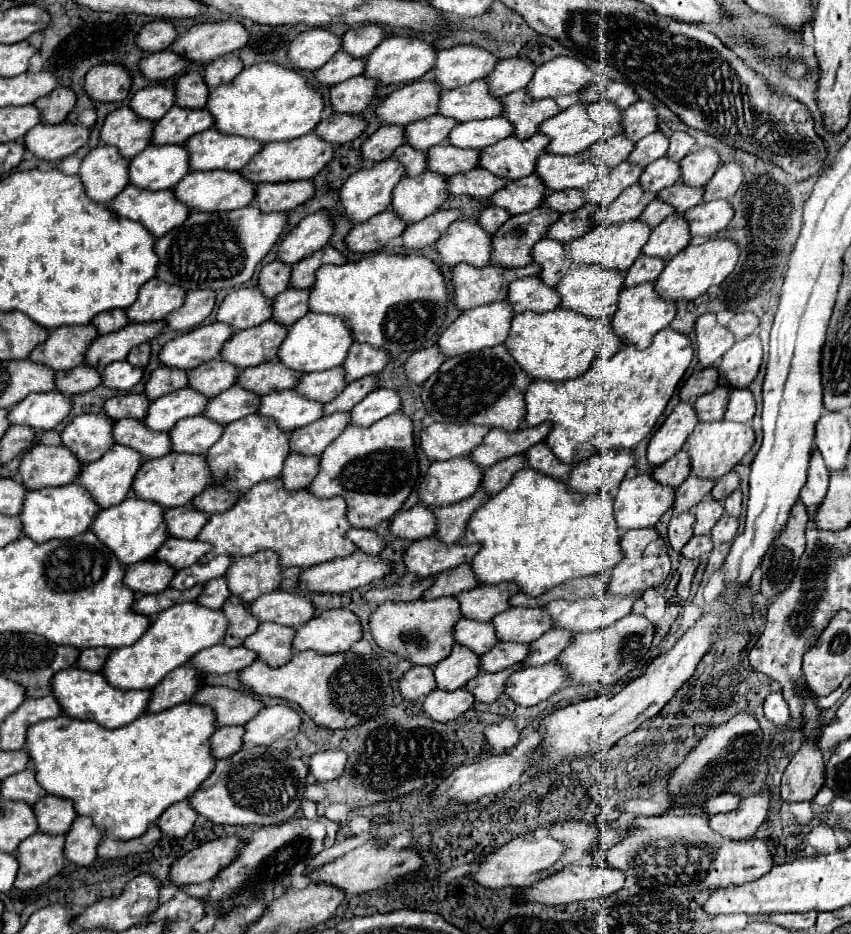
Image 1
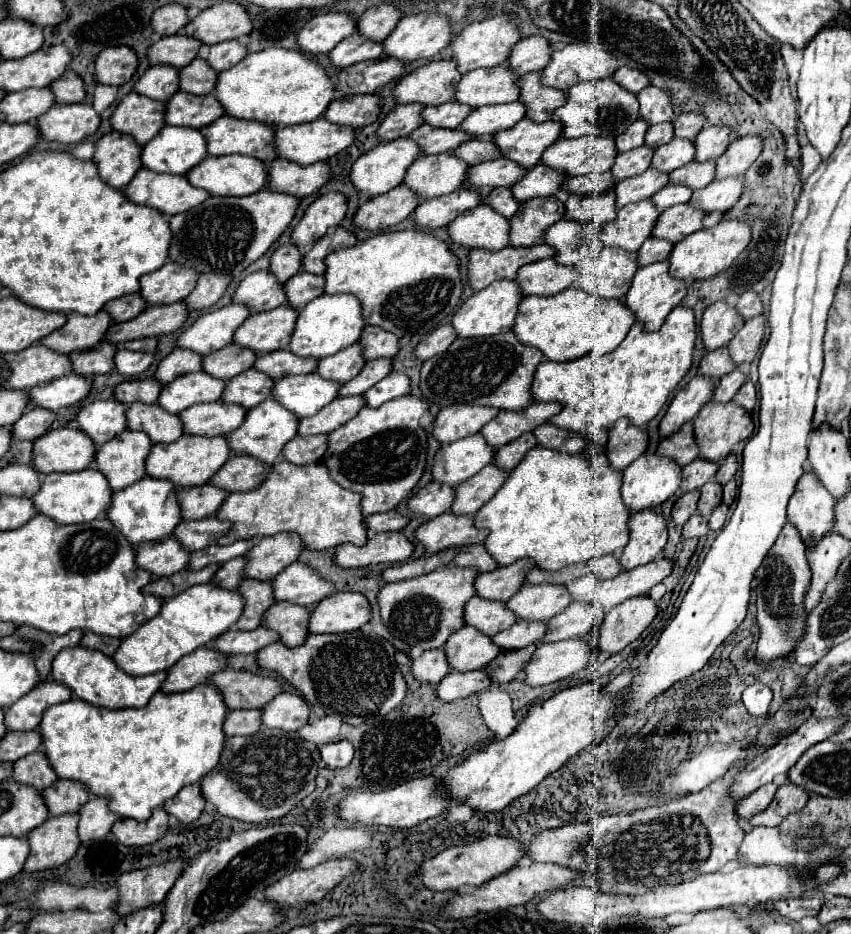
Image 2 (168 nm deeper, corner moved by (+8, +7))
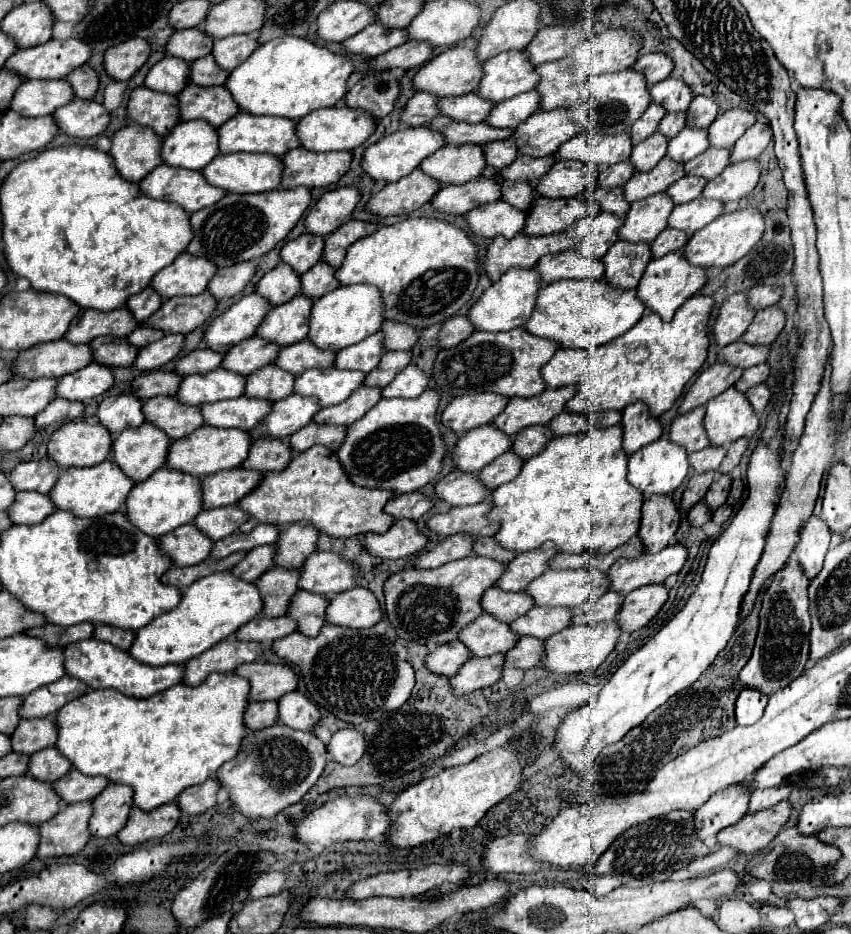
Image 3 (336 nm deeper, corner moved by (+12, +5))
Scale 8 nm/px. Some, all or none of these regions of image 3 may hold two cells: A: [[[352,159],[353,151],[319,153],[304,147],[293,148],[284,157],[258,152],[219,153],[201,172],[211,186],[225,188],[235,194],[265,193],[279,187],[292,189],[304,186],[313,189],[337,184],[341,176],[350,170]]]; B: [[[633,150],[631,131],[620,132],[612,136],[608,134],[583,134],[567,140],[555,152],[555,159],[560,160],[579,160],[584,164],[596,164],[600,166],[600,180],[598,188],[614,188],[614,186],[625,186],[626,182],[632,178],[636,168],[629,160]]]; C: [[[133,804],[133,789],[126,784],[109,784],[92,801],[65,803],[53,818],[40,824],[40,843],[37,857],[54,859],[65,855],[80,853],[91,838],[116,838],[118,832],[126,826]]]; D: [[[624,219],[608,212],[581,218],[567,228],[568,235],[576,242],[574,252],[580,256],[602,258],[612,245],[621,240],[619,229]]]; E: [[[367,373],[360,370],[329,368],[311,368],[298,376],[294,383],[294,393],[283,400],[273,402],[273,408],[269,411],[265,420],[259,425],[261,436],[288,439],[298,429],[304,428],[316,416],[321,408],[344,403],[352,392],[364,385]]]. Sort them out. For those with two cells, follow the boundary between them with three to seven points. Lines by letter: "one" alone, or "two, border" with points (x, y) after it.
A: two, border (282, 157), (282, 172), (281, 186)
B: two, border (628, 159), (617, 161), (601, 169)
C: two, border (92, 801), (92, 813), (88, 820), (88, 828), (92, 837)
D: one
E: two, border (294, 393), (311, 395), (321, 407)

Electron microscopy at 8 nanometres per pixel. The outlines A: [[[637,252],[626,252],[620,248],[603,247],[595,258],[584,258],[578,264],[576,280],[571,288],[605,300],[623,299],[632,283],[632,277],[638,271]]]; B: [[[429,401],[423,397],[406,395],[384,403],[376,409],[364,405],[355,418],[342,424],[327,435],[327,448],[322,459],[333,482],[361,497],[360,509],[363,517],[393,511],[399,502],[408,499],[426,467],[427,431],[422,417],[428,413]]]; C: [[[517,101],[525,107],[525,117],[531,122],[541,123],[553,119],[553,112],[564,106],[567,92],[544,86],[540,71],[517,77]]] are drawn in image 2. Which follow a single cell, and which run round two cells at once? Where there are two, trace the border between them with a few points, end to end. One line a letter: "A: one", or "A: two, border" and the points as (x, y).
A: one
B: one
C: one

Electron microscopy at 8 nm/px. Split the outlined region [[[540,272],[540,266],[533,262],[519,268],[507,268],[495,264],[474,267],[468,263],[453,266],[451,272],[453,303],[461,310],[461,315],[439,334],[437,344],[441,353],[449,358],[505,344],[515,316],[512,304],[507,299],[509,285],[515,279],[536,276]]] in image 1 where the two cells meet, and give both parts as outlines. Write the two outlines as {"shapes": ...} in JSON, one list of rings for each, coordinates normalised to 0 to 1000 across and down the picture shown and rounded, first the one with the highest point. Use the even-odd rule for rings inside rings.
{"shapes":[[[[550,282],[532,285],[532,324],[542,333],[565,327],[590,322],[597,317],[598,305],[605,299],[630,296],[636,291],[632,283],[622,282],[618,286],[596,287],[582,283],[557,286]]],[[[596,319],[590,322],[579,322],[579,324],[572,327],[556,329],[556,331],[549,333],[542,333],[538,342],[516,358],[514,368],[518,378],[522,378],[525,383],[544,381],[558,376],[565,376],[565,374],[572,372],[582,372],[582,369],[591,369],[597,363],[604,338],[602,325]]]]}

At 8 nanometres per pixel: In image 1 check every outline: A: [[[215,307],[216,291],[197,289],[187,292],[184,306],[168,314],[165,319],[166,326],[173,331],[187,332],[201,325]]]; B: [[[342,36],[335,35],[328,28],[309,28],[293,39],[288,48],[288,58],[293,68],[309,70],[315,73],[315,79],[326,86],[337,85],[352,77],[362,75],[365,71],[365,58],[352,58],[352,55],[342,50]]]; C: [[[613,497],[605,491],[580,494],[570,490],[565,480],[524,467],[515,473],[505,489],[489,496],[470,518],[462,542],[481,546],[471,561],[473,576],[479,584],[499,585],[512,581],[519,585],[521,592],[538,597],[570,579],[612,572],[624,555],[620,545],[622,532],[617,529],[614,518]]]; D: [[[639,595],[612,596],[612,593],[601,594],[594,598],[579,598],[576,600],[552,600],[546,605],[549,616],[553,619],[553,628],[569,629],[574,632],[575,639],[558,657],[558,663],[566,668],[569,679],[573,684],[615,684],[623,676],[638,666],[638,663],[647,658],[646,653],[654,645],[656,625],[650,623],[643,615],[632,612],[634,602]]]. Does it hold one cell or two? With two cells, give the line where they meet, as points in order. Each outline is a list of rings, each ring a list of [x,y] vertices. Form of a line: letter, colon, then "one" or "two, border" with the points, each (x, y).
A: one
B: two, border (341, 50), (338, 50), (315, 72)
C: one
D: two, border (631, 612), (607, 627), (596, 628), (593, 631), (577, 632), (575, 634)

